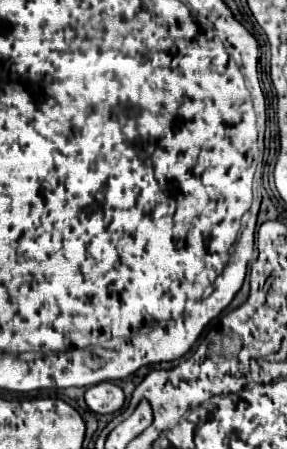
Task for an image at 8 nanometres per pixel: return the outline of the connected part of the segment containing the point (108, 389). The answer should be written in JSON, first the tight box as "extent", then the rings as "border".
{"extent":[84,383,125,415],"border":[[[99,383],[95,387],[89,387],[84,399],[89,410],[100,415],[113,414],[125,403],[125,395],[115,383]]]}

